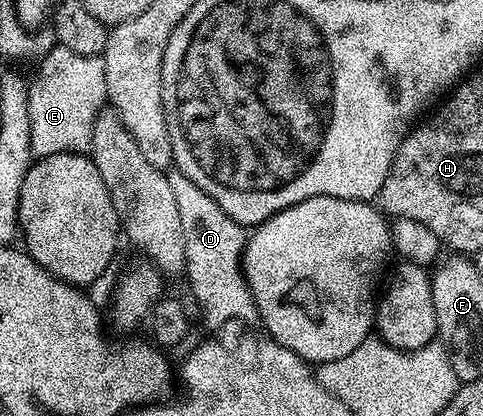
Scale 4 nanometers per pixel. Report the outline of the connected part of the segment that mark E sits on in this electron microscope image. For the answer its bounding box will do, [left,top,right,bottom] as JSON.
[27,45,108,159]

